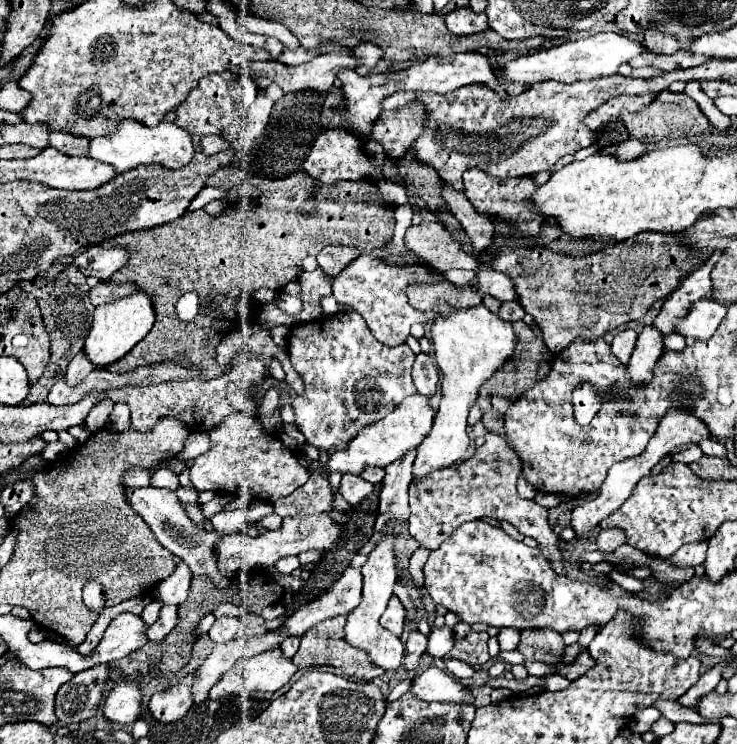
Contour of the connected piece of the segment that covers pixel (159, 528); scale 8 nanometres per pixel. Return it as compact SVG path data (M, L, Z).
M127 488L127 498L129 504L133 506L133 510L149 524L149 528L153 530L153 534L157 536L157 540L171 550L175 556L179 556L191 570L191 574L203 574L209 576L219 588L229 586L227 578L221 576L219 568L217 568L217 544L221 542L221 538L225 534L217 532L217 530L205 530L199 528L185 512L181 500L177 498L177 494L173 490L161 490L161 488Z

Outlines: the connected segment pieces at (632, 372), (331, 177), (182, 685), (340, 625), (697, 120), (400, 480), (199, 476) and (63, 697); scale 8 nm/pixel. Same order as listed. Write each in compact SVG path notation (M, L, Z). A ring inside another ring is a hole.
M647 326L637 340L637 346L627 362L627 378L633 386L647 386L653 380L653 368L663 352L663 336Z
M343 127L325 130L325 132L321 133L321 136L315 140L305 164L303 164L303 170L311 178L317 178L317 180L321 180L325 184L335 184L339 180L375 178L373 176L373 166L369 164L369 156L361 148L359 140Z
M197 672L181 678L179 684L173 686L169 692L157 692L151 698L149 712L159 724L177 722L179 718L183 718L187 714L187 710L193 704L191 698L189 698L189 690L191 690L191 684L193 684L195 676L197 676Z
M335 616L335 618L329 618L325 622L319 622L309 632L305 632L305 636L301 638L301 648L293 656L293 664L297 664L299 668L333 666L333 668L339 668L345 676L353 678L355 682L369 682L369 680L381 676L385 670L371 664L371 658L367 658L363 654L363 650L357 650L351 644L345 644L345 632L343 632L345 622L347 622L347 616Z
M663 90L657 96L657 102L649 106L649 110L643 110L641 114L625 114L623 124L631 138L637 138L645 144L655 144L661 140L679 140L679 138L703 134L705 128L709 126L707 116L701 112L699 104L693 98L689 98L687 94L673 94L669 90Z
M415 450L413 454L405 454L405 458L389 464L385 468L387 476L381 486L381 502L379 502L379 512L375 520L375 530L377 532L387 532L395 534L397 526L407 522L411 510L409 510L409 484L413 480L411 466L415 460Z
M231 414L221 426L215 426L215 430L211 430L209 436L211 436L213 448L197 456L189 468L189 476L195 490L215 490L215 492L227 492L231 496L245 492L261 502L275 502L277 498L283 498L295 492L309 478L309 470L299 466L297 454L291 452L287 446L283 446L283 442L275 434L267 434L255 418L247 418L245 414Z
M97 664L89 670L83 670L79 674L73 676L71 682L67 682L65 686L61 686L61 692L57 692L55 698L55 712L59 722L63 724L79 724L87 718L93 718L97 714L97 710L101 708L103 702L103 692L105 692L105 684L109 682L109 664Z

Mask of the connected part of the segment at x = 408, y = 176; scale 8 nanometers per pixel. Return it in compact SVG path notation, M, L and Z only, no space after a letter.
M401 160L397 162L399 174L407 184L407 196L417 196L425 202L425 208L435 212L435 210L445 210L445 200L441 196L443 182L437 178L437 172L431 166L421 166L419 162L413 160Z

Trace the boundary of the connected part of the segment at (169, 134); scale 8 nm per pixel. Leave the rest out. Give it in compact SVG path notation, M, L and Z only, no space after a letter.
M121 122L113 134L93 138L89 148L91 158L115 166L117 172L127 172L147 164L159 164L169 170L179 170L191 162L193 154L195 148L193 148L191 134L173 122L161 122L157 128L141 126L139 122Z

